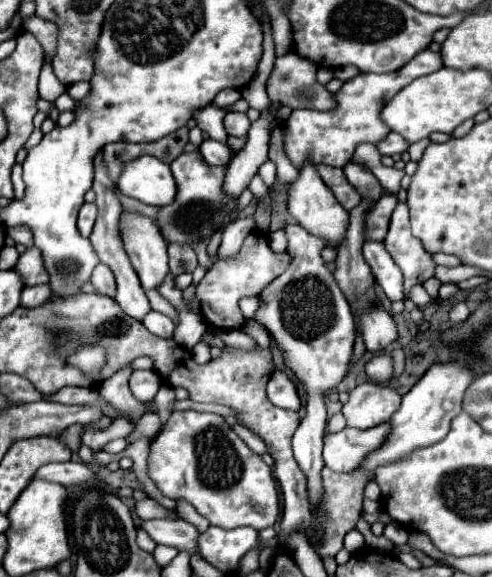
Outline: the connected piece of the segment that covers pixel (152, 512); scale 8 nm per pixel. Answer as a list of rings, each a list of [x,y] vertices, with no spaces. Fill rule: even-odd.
[[[146,497],[142,501],[136,501],[136,515],[146,521],[146,519],[160,519],[160,517],[178,517],[176,511],[164,509],[158,501]]]

